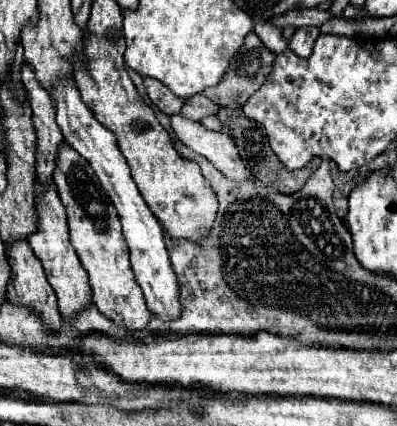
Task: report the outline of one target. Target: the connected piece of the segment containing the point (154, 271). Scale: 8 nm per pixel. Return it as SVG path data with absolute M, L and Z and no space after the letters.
M58 79L56 81L56 89L54 89L54 105L56 105L56 121L58 127L64 133L66 143L76 149L94 169L94 173L98 175L102 187L106 189L108 197L112 199L120 221L122 221L122 229L130 247L130 261L132 261L132 271L136 275L136 281L144 293L144 301L150 309L150 313L154 317L158 317L160 321L172 321L178 319L182 315L182 303L180 303L180 285L176 279L176 273L172 271L170 265L170 257L166 251L166 243L164 243L164 231L158 225L158 219L152 215L152 211L148 209L146 201L142 199L138 185L134 183L128 163L122 157L116 139L112 135L112 131L108 131L106 127L102 127L96 117L92 115L92 111L86 107L86 103L80 99L80 93L74 85L72 79Z

